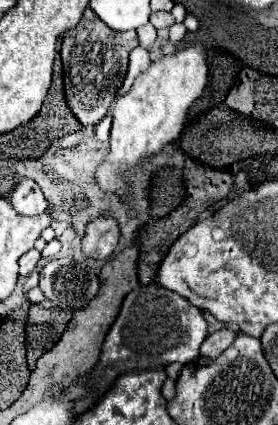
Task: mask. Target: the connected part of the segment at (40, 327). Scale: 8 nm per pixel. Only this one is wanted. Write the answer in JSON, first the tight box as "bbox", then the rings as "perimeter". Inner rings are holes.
{"bbox":[27,304,69,370],"perimeter":[[[31,304],[27,318],[27,362],[31,370],[35,368],[37,358],[57,344],[69,320],[69,310],[47,310]]]}

